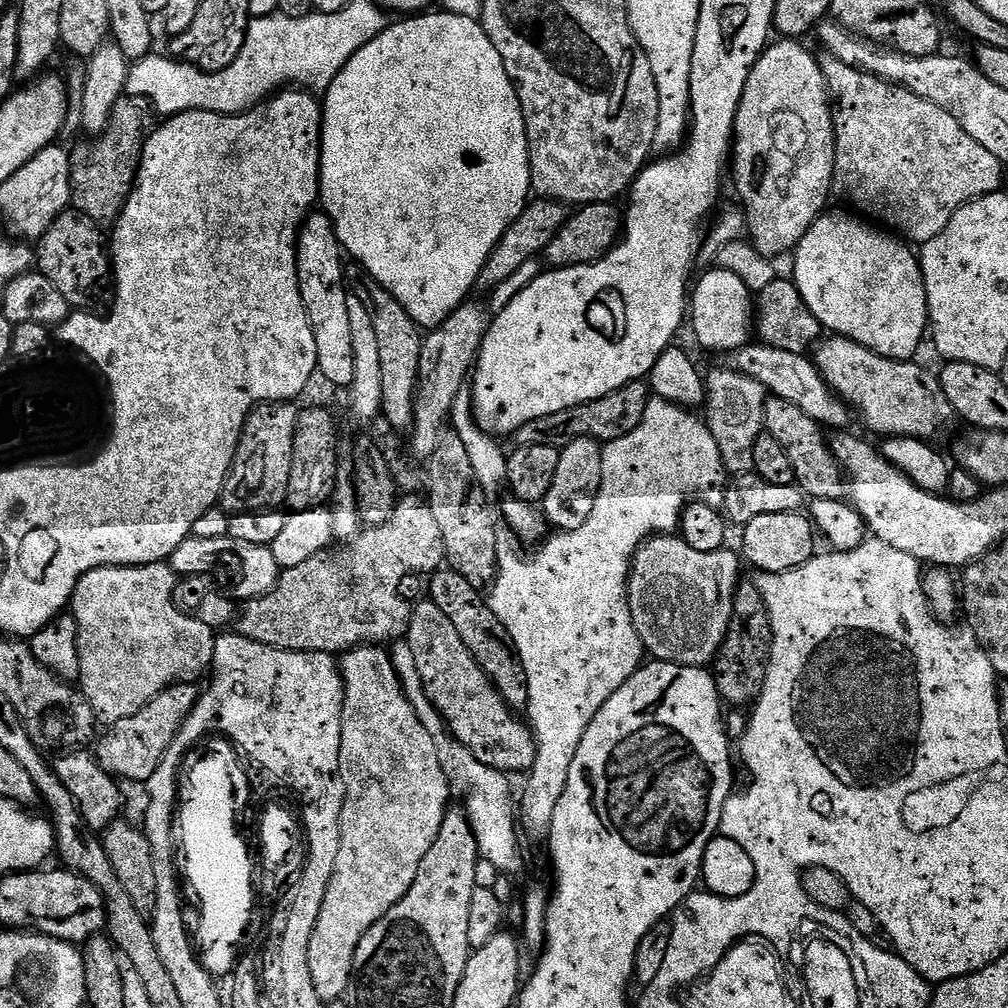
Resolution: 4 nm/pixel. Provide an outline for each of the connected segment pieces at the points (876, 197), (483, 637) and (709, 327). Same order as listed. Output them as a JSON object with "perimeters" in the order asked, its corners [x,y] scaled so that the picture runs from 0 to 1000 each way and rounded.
{"perimeters":[[[[814,55],[813,62],[817,80],[821,82],[829,121],[829,164],[825,189],[828,197],[842,202],[842,207],[892,232],[898,239],[910,238],[910,243],[915,244],[938,228],[942,216],[946,216],[954,203],[969,198],[971,194],[983,194],[993,189],[997,164],[986,157],[978,145],[970,145],[970,141],[966,141],[966,137],[962,137],[962,133],[958,133],[958,129],[954,129],[954,125],[950,125],[938,109],[927,101],[919,101],[903,89],[881,83],[853,67],[839,65],[839,62],[831,62],[831,58],[826,56]]],[[[434,565],[428,568],[423,579],[424,590],[446,613],[450,625],[454,625],[454,633],[462,637],[462,645],[474,657],[474,661],[484,671],[485,677],[492,682],[493,688],[504,697],[509,704],[520,704],[524,701],[524,670],[508,642],[503,627],[494,617],[494,613],[484,604],[484,596],[477,584],[470,582],[458,569],[447,565]]],[[[706,264],[699,270],[702,271],[689,279],[685,290],[685,325],[687,321],[687,329],[696,344],[706,349],[728,350],[747,336],[748,291],[724,268]]]]}

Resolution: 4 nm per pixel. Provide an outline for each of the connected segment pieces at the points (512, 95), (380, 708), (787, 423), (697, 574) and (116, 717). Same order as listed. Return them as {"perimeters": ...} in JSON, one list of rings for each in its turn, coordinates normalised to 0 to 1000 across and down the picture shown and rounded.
{"perimeters":[[[[429,10],[424,14],[394,20],[397,20],[394,24],[393,21],[386,23],[385,29],[375,34],[375,38],[363,42],[363,46],[359,46],[359,50],[355,50],[355,54],[351,54],[343,65],[339,65],[325,90],[320,92],[316,201],[321,213],[329,217],[329,226],[337,238],[338,247],[344,253],[346,250],[348,257],[358,262],[396,300],[399,308],[407,312],[413,322],[428,327],[442,319],[448,309],[467,295],[464,293],[470,290],[474,272],[478,272],[478,264],[482,264],[490,244],[494,244],[498,232],[502,232],[514,212],[518,212],[520,203],[525,201],[528,178],[524,134],[512,87],[506,81],[506,73],[502,73],[502,65],[498,65],[494,50],[490,50],[490,42],[486,42],[475,20],[458,18],[439,10]]],[[[377,641],[353,642],[340,649],[335,662],[337,671],[341,674],[341,707],[339,708],[339,740],[337,741],[337,771],[341,777],[341,799],[337,813],[337,838],[335,839],[335,855],[331,855],[331,867],[323,879],[323,891],[319,895],[319,903],[315,903],[315,911],[313,918],[310,921],[311,927],[307,937],[308,969],[311,970],[312,982],[315,990],[320,994],[338,991],[346,983],[351,972],[349,959],[355,937],[359,935],[363,925],[407,883],[411,875],[411,867],[415,867],[415,859],[419,859],[419,851],[423,851],[423,843],[431,839],[431,831],[435,831],[435,823],[438,823],[440,809],[446,805],[446,798],[444,798],[446,781],[442,768],[438,764],[438,756],[435,756],[435,740],[431,740],[431,732],[427,732],[427,724],[419,720],[411,700],[407,700],[401,682],[397,679],[397,668],[389,660],[388,650]]],[[[763,396],[759,403],[758,423],[772,438],[776,438],[776,446],[780,446],[784,458],[788,462],[790,480],[799,493],[806,496],[836,497],[839,492],[839,476],[835,471],[833,459],[829,457],[829,451],[825,448],[824,439],[819,436],[818,426],[788,399],[779,397]]],[[[652,530],[646,536],[641,536],[635,541],[631,551],[627,553],[627,565],[623,569],[623,600],[625,601],[625,613],[629,617],[629,625],[633,629],[635,636],[639,638],[639,646],[644,652],[660,655],[663,659],[676,659],[686,663],[698,663],[709,656],[726,616],[730,580],[735,578],[736,575],[736,571],[734,571],[735,553],[731,549],[730,553],[724,545],[725,543],[719,542],[708,546],[704,550],[696,550],[696,546],[688,546],[681,537],[671,530]]],[[[167,558],[162,560],[142,560],[136,563],[98,563],[97,565],[89,565],[89,569],[85,569],[77,577],[69,600],[69,609],[75,614],[75,620],[77,621],[77,653],[79,654],[77,683],[96,711],[102,717],[104,714],[104,719],[110,720],[116,718],[121,712],[129,712],[133,708],[137,708],[137,704],[141,704],[141,700],[145,700],[153,691],[170,683],[172,679],[197,676],[197,671],[202,666],[203,670],[210,663],[215,628],[208,621],[201,619],[193,610],[186,611],[171,596],[175,591],[175,578],[177,578],[175,566],[171,563],[170,559]]]]}

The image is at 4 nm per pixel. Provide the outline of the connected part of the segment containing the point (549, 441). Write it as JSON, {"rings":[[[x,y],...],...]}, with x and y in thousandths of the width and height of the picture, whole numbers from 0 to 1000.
{"rings":[[[642,380],[622,381],[592,397],[574,401],[565,407],[558,407],[554,411],[546,411],[542,415],[534,415],[530,419],[522,419],[522,423],[510,430],[510,437],[513,441],[546,442],[554,445],[582,433],[596,438],[612,437],[625,431],[633,423],[633,419],[637,419],[644,399],[645,385]]]}

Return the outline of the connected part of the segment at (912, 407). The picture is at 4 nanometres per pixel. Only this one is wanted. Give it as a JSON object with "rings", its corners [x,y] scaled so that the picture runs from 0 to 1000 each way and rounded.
{"rings":[[[821,335],[809,346],[808,360],[810,366],[817,372],[817,378],[825,384],[825,388],[837,398],[838,401],[853,408],[857,421],[865,429],[870,429],[873,435],[882,433],[905,433],[908,437],[924,438],[943,417],[946,410],[938,391],[933,382],[932,372],[928,368],[920,369],[915,362],[905,357],[884,357],[872,353],[846,337],[836,335]]]}

